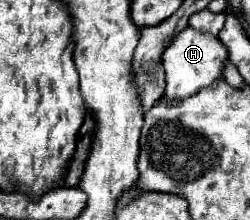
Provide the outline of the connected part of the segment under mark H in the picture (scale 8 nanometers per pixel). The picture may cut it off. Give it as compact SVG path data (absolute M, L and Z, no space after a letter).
M190 26L180 30L168 44L162 56L164 74L166 74L166 86L164 86L164 98L166 100L184 100L188 96L194 96L198 90L210 86L216 78L222 78L222 64L228 58L228 50L224 44L208 34L202 34Z

